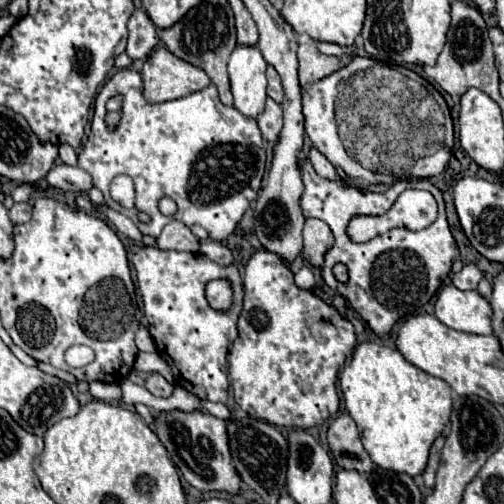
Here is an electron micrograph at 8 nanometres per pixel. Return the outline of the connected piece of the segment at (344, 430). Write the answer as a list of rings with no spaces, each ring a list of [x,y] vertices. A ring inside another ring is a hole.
[[[348,412],[336,416],[328,428],[328,446],[332,458],[340,468],[356,470],[360,474],[370,474],[374,464],[360,442],[360,432]]]

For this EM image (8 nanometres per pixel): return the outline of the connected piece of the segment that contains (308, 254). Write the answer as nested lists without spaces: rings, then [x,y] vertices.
[[[308,218],[304,224],[304,250],[302,256],[310,266],[322,266],[324,254],[332,248],[334,236],[326,222],[318,218]]]

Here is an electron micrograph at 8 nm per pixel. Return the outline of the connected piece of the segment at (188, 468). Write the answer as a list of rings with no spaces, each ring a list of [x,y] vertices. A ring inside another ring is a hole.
[[[202,410],[156,412],[154,432],[158,440],[164,444],[164,448],[168,450],[176,468],[182,472],[186,482],[190,482],[194,488],[204,490],[204,492],[226,490],[230,494],[236,494],[240,490],[240,476],[230,464],[230,450],[228,450],[228,436],[226,436],[224,420],[214,418]]]

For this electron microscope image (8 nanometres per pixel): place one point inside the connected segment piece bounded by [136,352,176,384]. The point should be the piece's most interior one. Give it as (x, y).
(146, 362)

